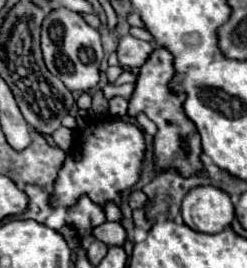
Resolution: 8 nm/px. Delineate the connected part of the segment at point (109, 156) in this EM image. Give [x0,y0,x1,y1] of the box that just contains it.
[51,119,145,207]

